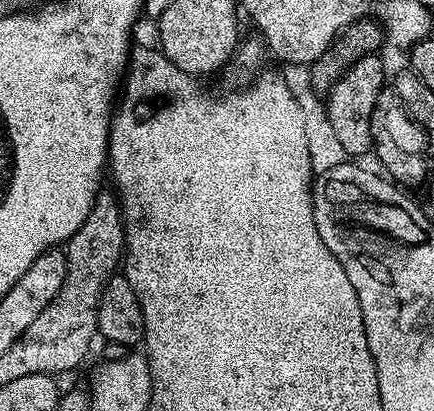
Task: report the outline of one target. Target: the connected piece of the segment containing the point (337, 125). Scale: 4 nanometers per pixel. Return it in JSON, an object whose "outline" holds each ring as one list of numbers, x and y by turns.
{"outline":[[369,54,356,60,356,64,352,64,352,68,348,68,348,72,344,72,344,76,340,76,340,80,331,88,325,99,325,102,327,101,326,118,330,121,330,130,334,133,339,148,346,153,343,155,369,155,371,153,374,144,372,140,372,112,376,108,378,97,388,82,388,74,386,78,386,70,382,67,380,59,378,54]]}

